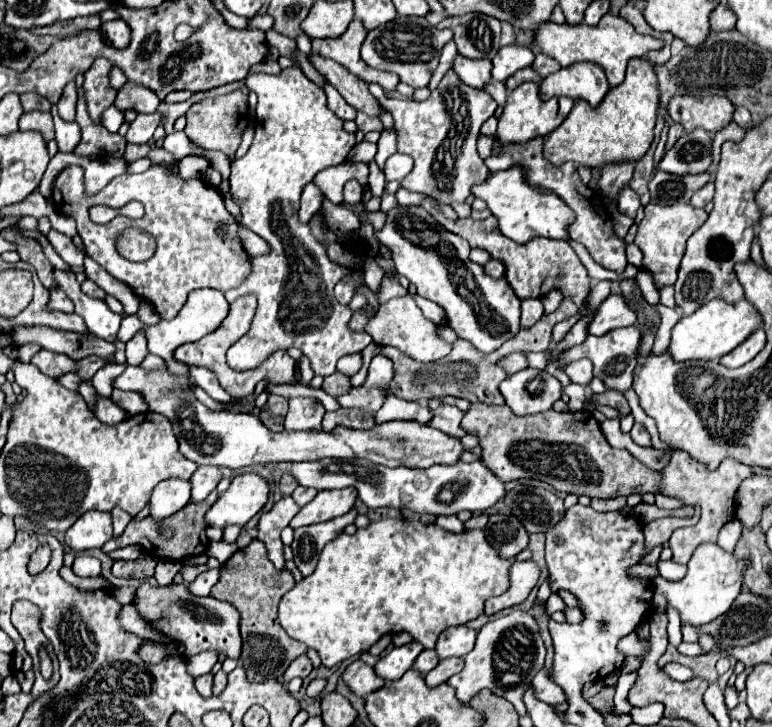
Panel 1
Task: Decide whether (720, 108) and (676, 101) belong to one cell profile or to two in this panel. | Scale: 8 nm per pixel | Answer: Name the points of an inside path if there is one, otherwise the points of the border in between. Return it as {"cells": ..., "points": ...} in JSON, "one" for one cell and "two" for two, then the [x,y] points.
{"cells":"one","points":[[699,106]]}

